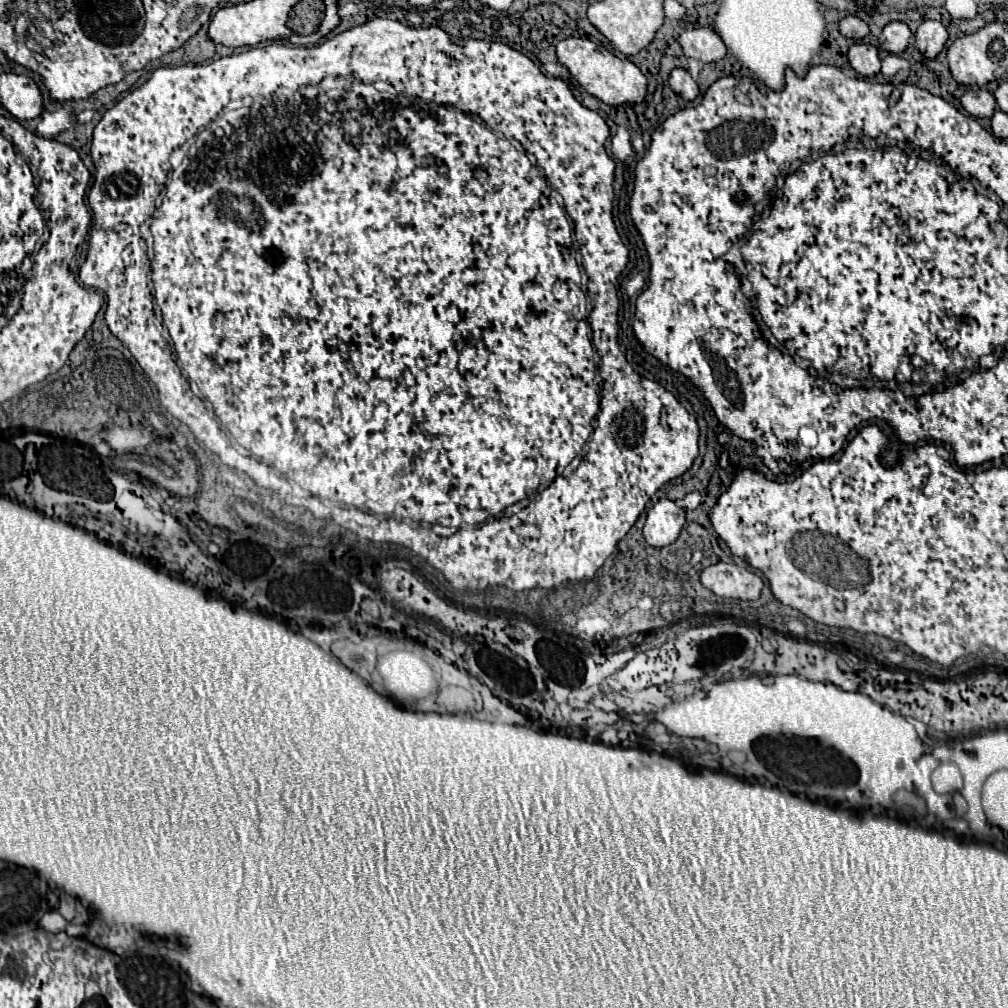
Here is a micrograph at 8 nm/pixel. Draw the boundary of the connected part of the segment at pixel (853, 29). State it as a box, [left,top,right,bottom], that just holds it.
[838,16,870,40]

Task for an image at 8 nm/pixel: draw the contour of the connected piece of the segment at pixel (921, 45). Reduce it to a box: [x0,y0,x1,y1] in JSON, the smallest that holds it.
[914,20,948,60]

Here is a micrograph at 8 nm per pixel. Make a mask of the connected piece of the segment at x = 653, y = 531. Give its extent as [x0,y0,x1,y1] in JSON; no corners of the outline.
[642,498,686,548]

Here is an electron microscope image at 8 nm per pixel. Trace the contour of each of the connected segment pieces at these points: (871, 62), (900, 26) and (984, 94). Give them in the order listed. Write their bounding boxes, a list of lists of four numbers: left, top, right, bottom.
[[848,44,880,78],[878,22,912,54],[962,88,996,118]]

